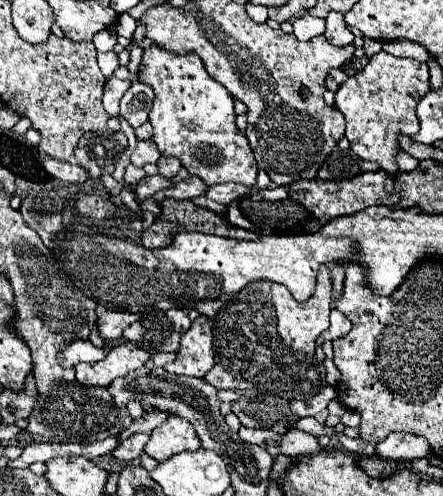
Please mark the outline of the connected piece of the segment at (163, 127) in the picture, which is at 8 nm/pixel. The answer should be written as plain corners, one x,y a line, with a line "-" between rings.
152,46
144,50
142,62
140,82
150,84
156,94
150,110
150,124
154,126
152,140
160,154
176,156
182,162
182,168
208,186
236,182
254,188
258,168
248,138
236,126
234,98
222,84
208,76
202,60
194,54
178,56

